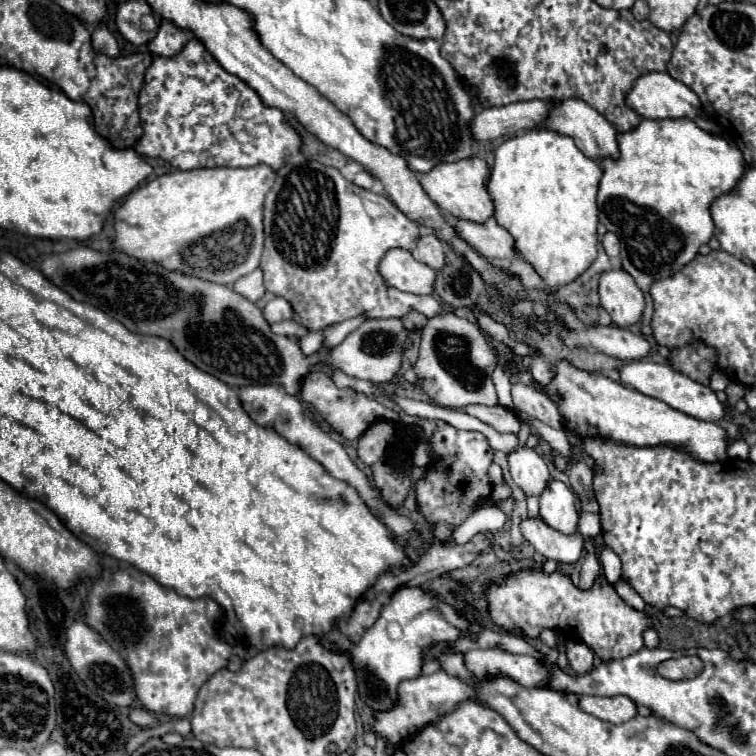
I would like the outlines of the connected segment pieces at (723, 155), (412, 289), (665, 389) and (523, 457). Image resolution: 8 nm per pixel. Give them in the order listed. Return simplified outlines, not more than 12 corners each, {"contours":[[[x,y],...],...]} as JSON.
{"contours":[[[643,119],[605,159],[599,221],[641,291],[715,235],[739,147]],[[405,249],[381,265],[387,283],[405,293],[431,295],[435,269]],[[631,361],[621,383],[695,419],[719,421],[715,391],[669,363]],[[527,447],[509,453],[509,471],[527,497],[551,481],[547,463]]]}

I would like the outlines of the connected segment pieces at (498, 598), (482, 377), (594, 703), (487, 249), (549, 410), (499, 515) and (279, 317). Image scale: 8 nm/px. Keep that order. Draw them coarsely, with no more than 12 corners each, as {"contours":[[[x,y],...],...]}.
{"contours":[[[523,569],[489,585],[491,621],[585,641],[603,661],[643,649],[647,613],[605,577]],[[453,313],[431,317],[405,379],[433,403],[497,405],[493,343]],[[579,697],[579,707],[609,723],[637,715],[629,697]],[[457,219],[455,229],[489,259],[519,255],[511,233],[487,223]],[[513,385],[515,407],[553,429],[563,427],[557,405],[537,387]],[[497,505],[481,507],[461,527],[453,539],[467,543],[475,533],[501,531],[507,515]],[[283,297],[265,305],[267,323],[291,319],[293,309]]]}

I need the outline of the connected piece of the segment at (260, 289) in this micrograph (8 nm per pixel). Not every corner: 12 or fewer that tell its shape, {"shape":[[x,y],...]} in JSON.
{"shape":[[263,271],[243,275],[233,285],[245,299],[259,301],[265,295]]}

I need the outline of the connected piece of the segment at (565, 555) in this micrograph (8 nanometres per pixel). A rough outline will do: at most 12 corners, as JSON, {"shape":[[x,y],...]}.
{"shape":[[525,519],[521,533],[545,557],[573,565],[581,535],[563,535],[543,519]]}

